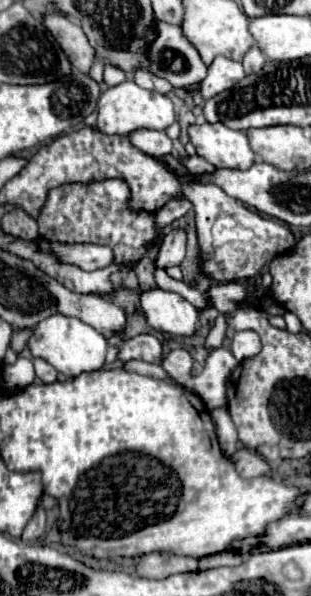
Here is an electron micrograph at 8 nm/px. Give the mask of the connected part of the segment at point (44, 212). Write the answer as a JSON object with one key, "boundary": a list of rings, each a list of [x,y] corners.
{"boundary":[[[95,180],[87,184],[71,182],[53,188],[47,194],[37,224],[39,234],[47,240],[57,242],[91,242],[99,246],[109,246],[113,250],[113,262],[119,264],[121,272],[131,270],[127,264],[137,264],[145,258],[147,246],[157,240],[155,214],[135,212],[127,204],[131,192],[123,180]]]}

